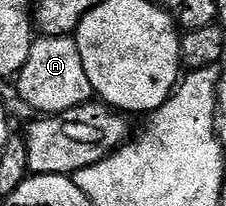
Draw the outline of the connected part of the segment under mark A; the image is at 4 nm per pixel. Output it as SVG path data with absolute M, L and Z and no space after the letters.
M70 36L65 38L39 37L31 45L30 51L28 52L28 60L22 65L22 69L18 71L16 81L18 81L19 96L32 109L38 110L34 112L42 116L64 116L72 108L82 106L85 102L91 101L95 97L92 80L88 80L88 72L84 72L84 60L80 60L78 43Z

